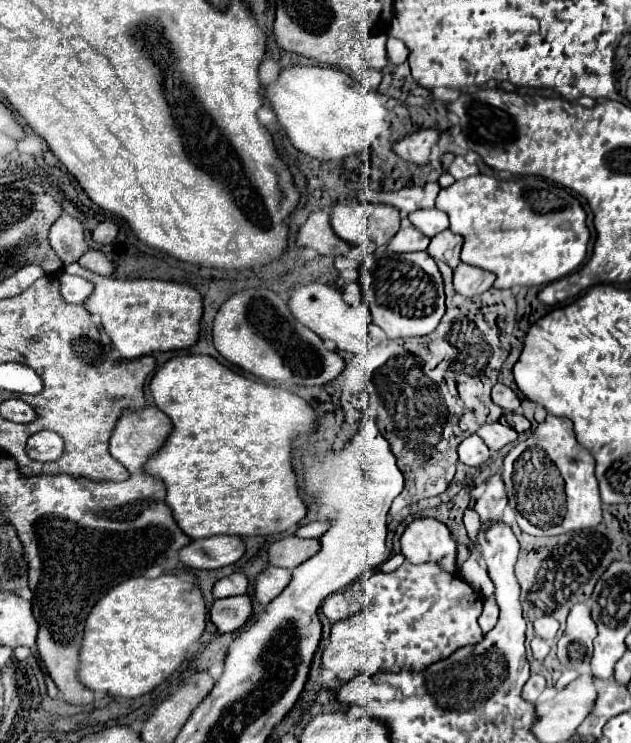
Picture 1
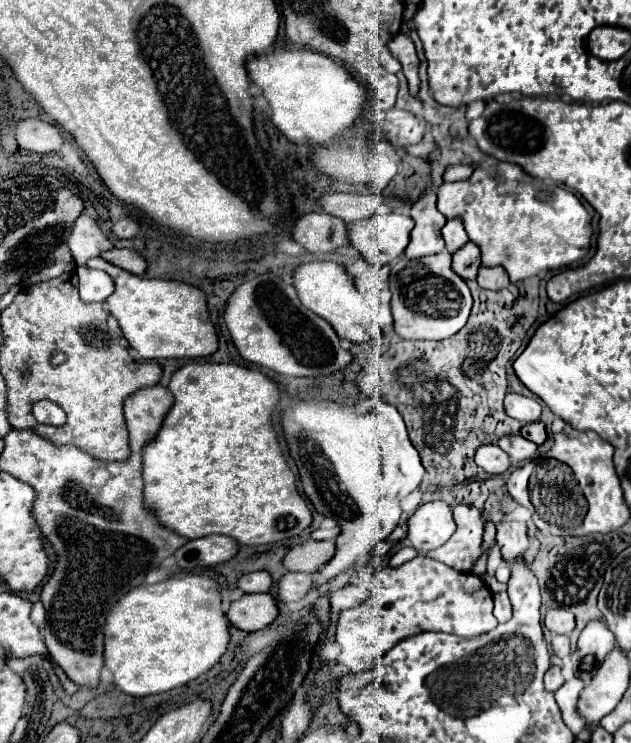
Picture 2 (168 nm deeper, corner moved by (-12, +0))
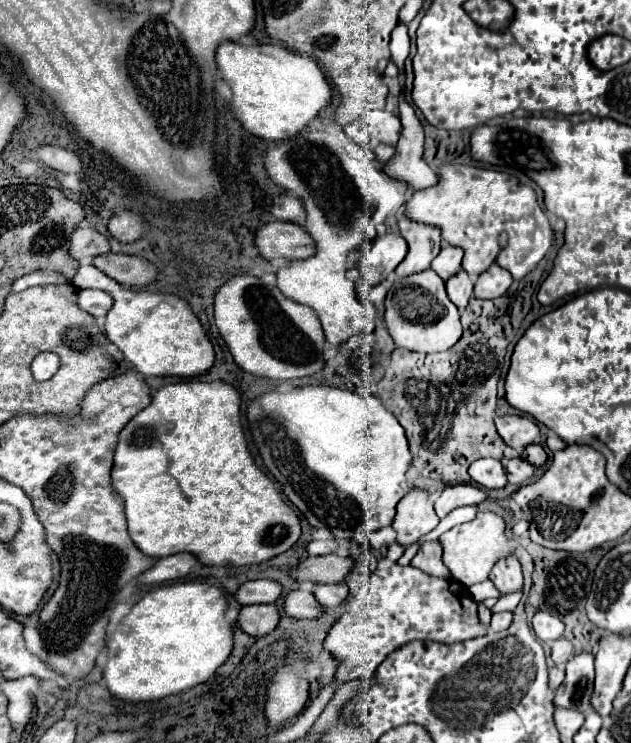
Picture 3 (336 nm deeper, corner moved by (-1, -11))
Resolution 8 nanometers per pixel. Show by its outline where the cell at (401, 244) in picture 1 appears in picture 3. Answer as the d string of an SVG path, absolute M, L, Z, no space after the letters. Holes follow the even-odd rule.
M401 216L397 222L401 236L407 240L409 252L405 260L397 266L397 276L409 276L421 270L427 270L431 260L441 250L441 230L437 226L419 224L409 220L407 216Z

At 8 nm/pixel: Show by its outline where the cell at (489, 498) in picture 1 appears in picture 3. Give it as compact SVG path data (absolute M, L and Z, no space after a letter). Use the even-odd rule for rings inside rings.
M505 556L501 560L497 560L497 564L493 566L489 580L497 586L497 590L501 594L519 590L523 586L523 574L521 574L521 564L515 556Z

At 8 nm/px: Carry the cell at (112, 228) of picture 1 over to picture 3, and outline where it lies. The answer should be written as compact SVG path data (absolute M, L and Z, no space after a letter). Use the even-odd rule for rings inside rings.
M121 212L117 216L113 216L107 224L109 234L119 240L119 242L135 242L145 228L145 220L137 214L137 212Z

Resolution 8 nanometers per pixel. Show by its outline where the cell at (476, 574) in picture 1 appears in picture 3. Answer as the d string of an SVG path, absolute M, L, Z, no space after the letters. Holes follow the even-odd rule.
M485 580L485 582L481 582L481 584L475 584L473 588L469 588L471 590L471 596L475 598L475 600L485 600L485 598L499 598L501 596L501 592L493 586L493 582L491 580Z

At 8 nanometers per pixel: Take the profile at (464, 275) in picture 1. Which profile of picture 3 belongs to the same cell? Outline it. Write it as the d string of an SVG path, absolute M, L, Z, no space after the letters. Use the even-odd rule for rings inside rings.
M493 264L493 268L485 270L477 282L475 282L475 298L499 298L507 292L507 288L511 286L513 278L509 276L509 272L505 272L501 266Z

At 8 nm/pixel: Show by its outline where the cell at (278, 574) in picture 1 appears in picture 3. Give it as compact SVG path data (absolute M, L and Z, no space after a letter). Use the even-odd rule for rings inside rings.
M307 588L291 590L285 596L283 610L287 616L293 616L293 618L317 618L323 612L323 608L317 604L317 600L311 596Z

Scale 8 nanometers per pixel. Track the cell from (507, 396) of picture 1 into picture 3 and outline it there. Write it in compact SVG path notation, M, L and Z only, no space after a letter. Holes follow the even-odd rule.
M505 414L505 416L497 416L495 418L495 426L499 436L505 440L505 444L509 444L511 448L517 448L519 452L533 444L535 438L539 436L539 428L533 420L529 420L527 416L519 416L519 414Z

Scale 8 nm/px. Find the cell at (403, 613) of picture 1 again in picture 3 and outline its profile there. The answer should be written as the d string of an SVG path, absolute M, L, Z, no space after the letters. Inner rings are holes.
M393 564L371 574L371 590L361 612L347 610L329 630L323 648L337 660L333 680L349 682L355 678L369 680L387 654L413 640L465 642L485 636L487 628L477 616L477 604L469 590L457 580L435 578L413 566Z

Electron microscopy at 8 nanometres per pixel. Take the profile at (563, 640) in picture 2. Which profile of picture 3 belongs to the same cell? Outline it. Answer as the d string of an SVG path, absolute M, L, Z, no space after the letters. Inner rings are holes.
M559 638L559 640L555 640L551 644L551 658L553 658L553 662L555 662L557 668L561 668L571 656L573 656L573 646L571 646L569 640Z

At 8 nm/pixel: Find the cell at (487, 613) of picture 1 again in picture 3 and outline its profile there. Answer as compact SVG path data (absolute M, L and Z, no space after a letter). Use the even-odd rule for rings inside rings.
M495 612L491 616L491 630L493 632L501 632L501 630L509 628L511 620L513 620L513 612Z

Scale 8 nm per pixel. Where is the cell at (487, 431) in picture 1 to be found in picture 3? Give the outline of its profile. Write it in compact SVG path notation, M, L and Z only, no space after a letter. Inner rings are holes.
M511 458L511 460L503 460L503 466L507 470L507 478L509 478L509 484L515 484L515 486L521 486L525 482L529 482L535 474L535 466L529 464L527 460L523 458Z

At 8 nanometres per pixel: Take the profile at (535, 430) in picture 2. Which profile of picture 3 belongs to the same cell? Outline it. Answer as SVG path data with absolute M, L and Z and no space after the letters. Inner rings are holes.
M529 444L529 446L521 452L521 458L523 458L523 460L529 460L533 466L541 466L541 464L545 464L547 454L545 454L545 450L543 450L539 444Z

